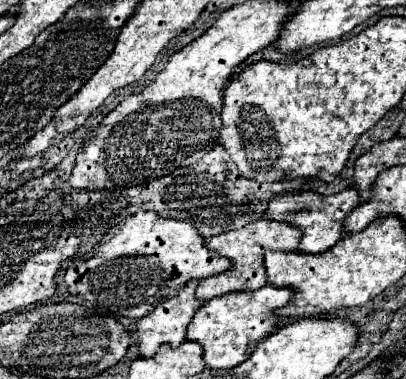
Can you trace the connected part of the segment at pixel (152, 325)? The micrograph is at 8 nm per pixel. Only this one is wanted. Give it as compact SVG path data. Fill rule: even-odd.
M200 280L188 282L178 296L164 300L154 312L138 320L136 338L142 356L152 356L162 344L176 348L186 340L186 326L194 318L194 312L204 304L204 300L196 300L198 282Z

